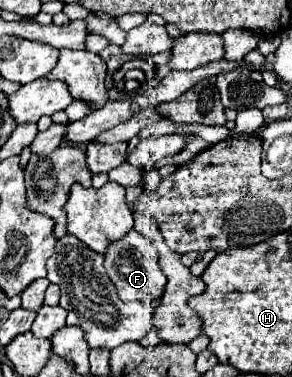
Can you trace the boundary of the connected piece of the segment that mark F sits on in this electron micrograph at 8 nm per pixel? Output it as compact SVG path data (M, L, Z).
M132 228L124 240L116 240L110 248L104 252L104 268L112 280L112 284L118 290L120 300L142 300L146 304L152 304L156 298L162 296L166 286L166 276L158 264L158 250L142 236L136 228Z

